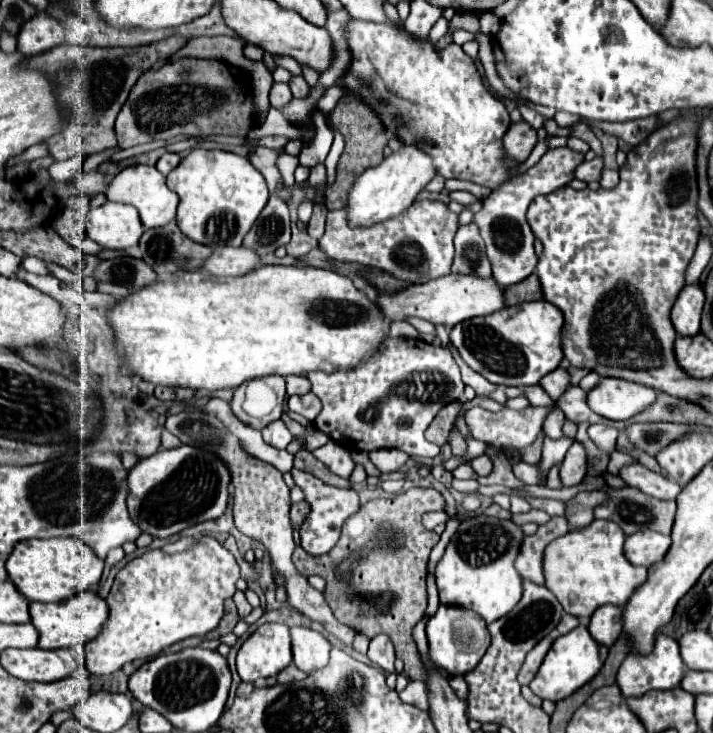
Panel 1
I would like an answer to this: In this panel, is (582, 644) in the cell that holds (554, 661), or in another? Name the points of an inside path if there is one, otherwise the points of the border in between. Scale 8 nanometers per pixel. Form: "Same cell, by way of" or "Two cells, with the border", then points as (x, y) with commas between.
Same cell, by way of (568, 654)

